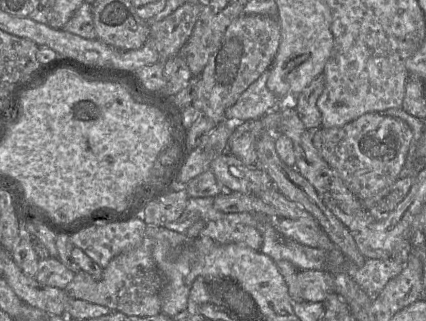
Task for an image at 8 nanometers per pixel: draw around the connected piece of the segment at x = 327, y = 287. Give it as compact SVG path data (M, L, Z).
M299 270L297 281L307 302L324 302L334 292L333 274L328 270Z

